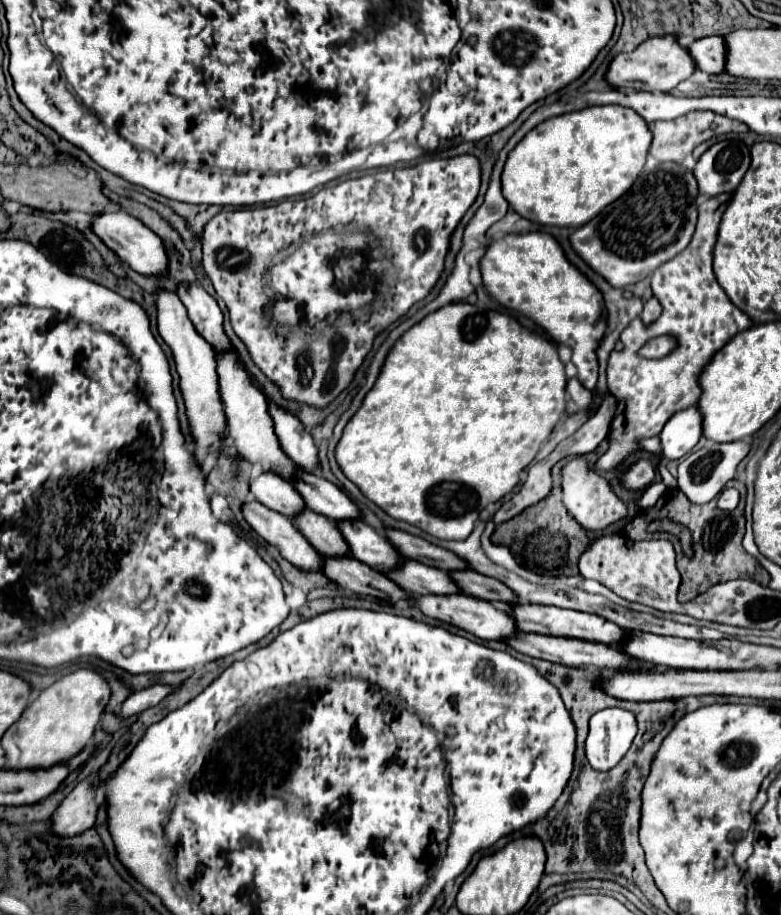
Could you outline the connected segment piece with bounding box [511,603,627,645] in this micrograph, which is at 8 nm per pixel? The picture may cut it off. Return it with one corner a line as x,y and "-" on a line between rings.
517,603
511,605
513,617
517,617
517,629
525,633
543,633
543,635
563,635
563,637
575,637
575,639
587,639
587,641
599,641
605,645
619,645
627,631
617,627
611,621
605,621
603,617
571,611
571,609
557,609
553,605
533,605
533,603

